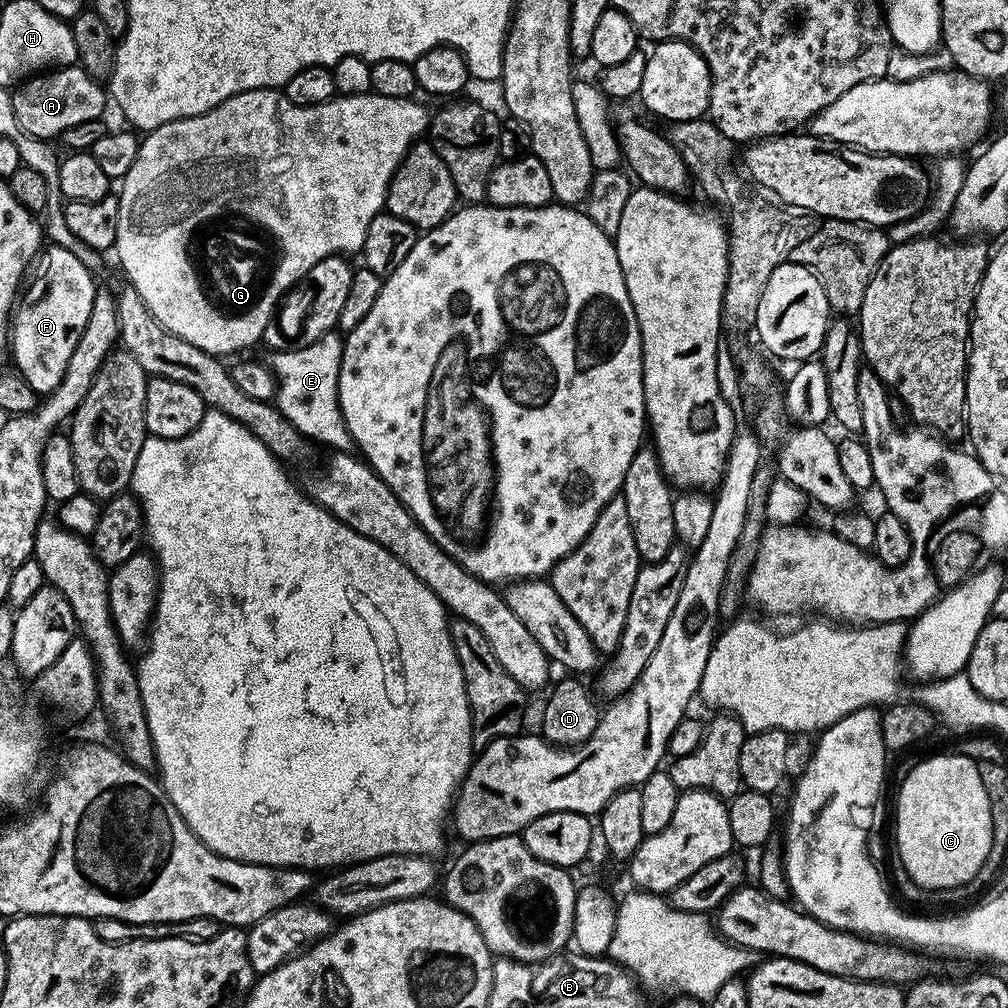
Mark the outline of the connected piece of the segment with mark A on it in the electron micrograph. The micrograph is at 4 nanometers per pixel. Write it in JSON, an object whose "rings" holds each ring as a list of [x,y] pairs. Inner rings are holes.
{"rings":[[[61,66],[43,74],[33,74],[15,85],[10,95],[14,118],[18,118],[20,129],[27,136],[34,136],[45,142],[51,141],[51,136],[59,137],[66,130],[70,130],[70,126],[99,120],[105,115],[106,92],[101,81],[84,72],[79,66]]]}

